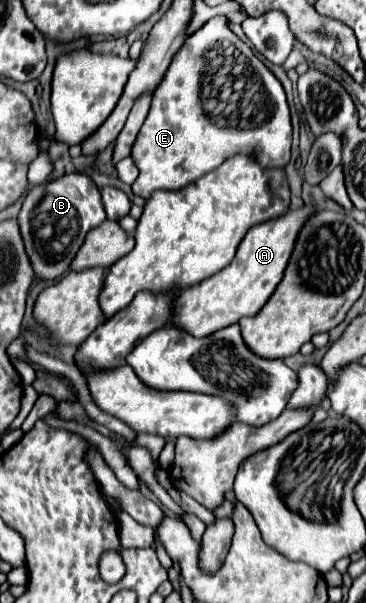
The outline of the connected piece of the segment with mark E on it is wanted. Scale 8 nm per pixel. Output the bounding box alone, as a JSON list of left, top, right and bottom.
[131,16,291,200]

